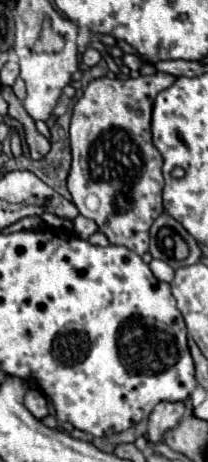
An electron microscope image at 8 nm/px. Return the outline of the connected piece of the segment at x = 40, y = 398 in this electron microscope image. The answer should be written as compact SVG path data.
M29 390L25 394L25 408L35 416L35 418L45 418L49 414L49 408L47 408L47 398L39 392L39 390Z

